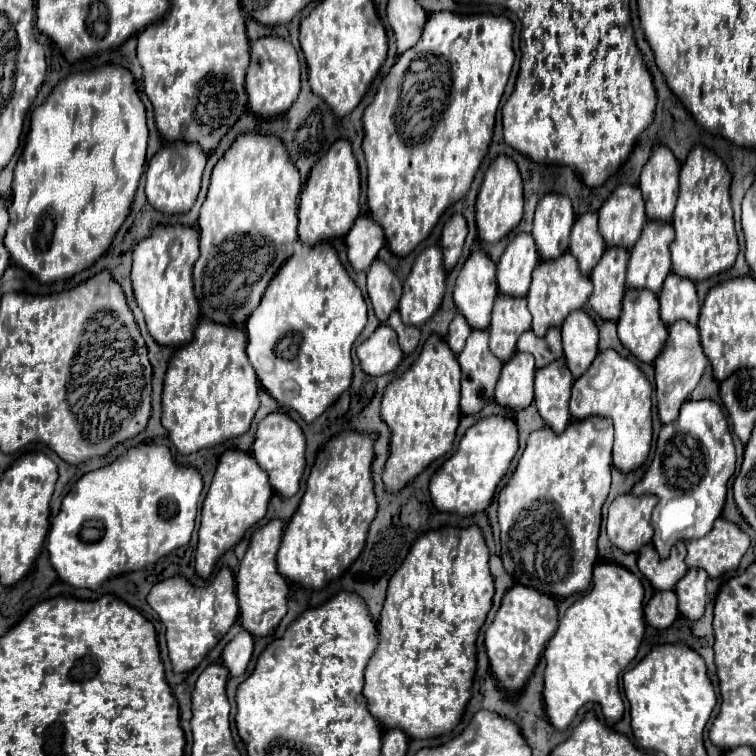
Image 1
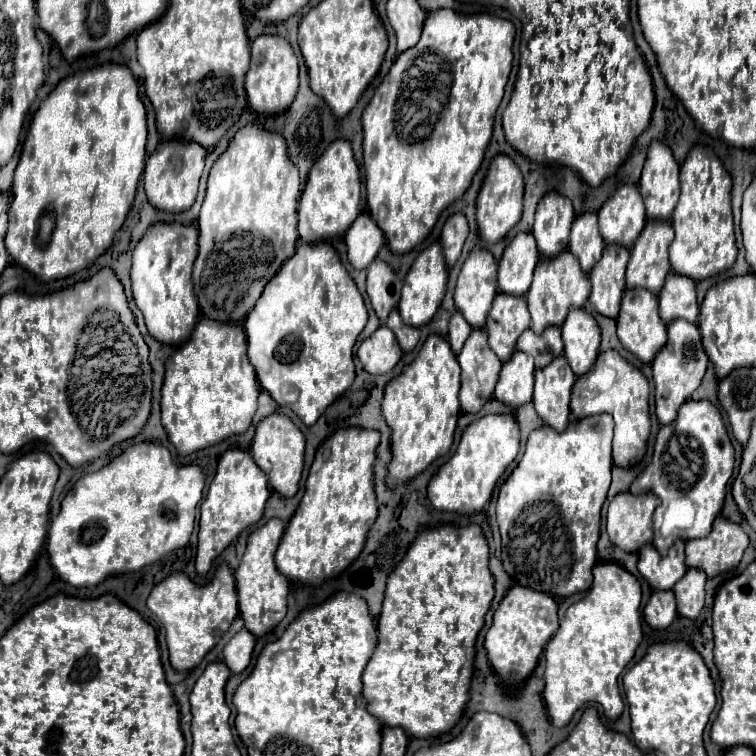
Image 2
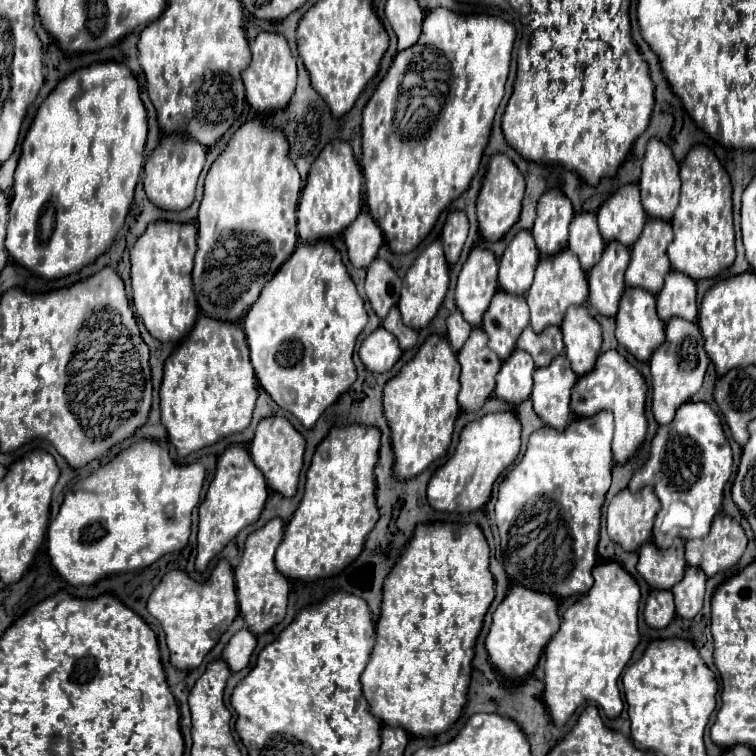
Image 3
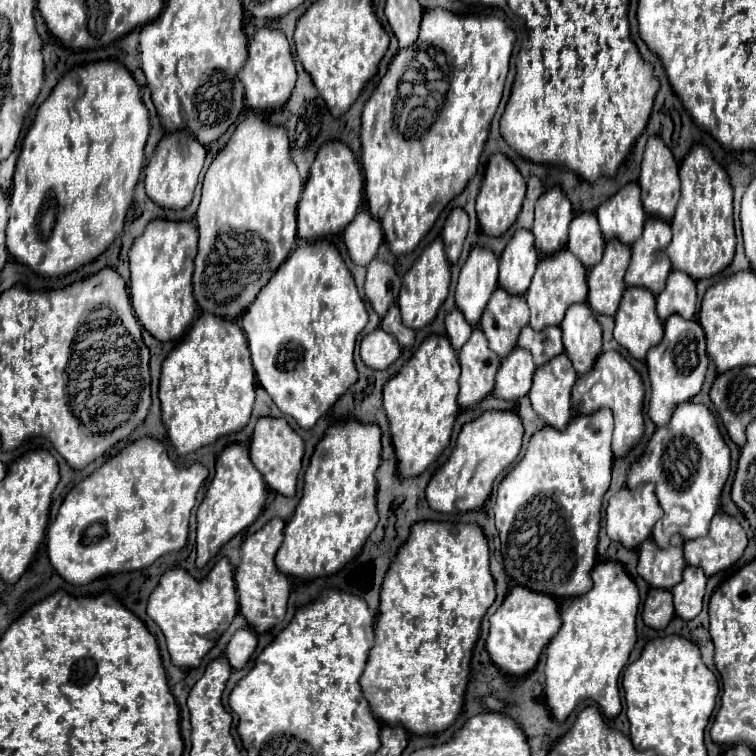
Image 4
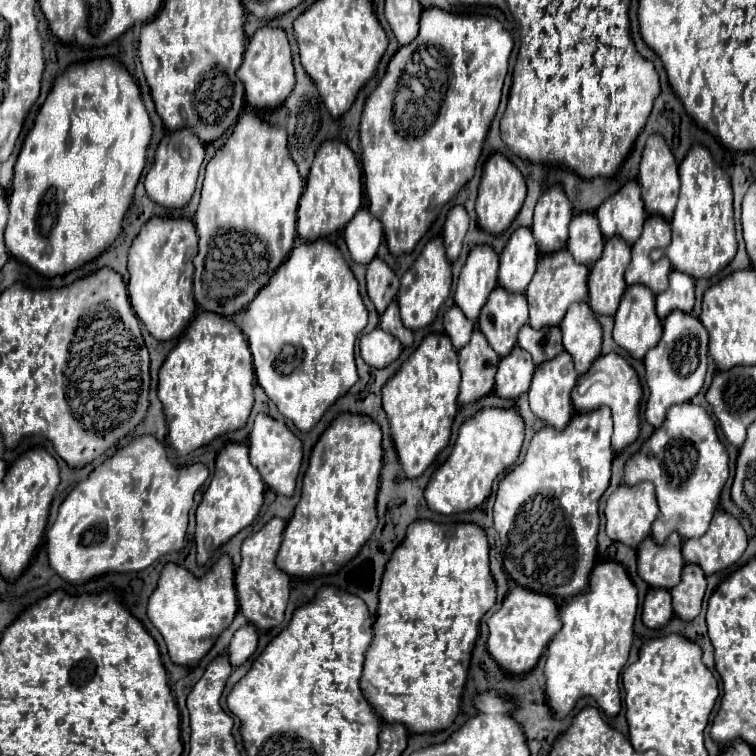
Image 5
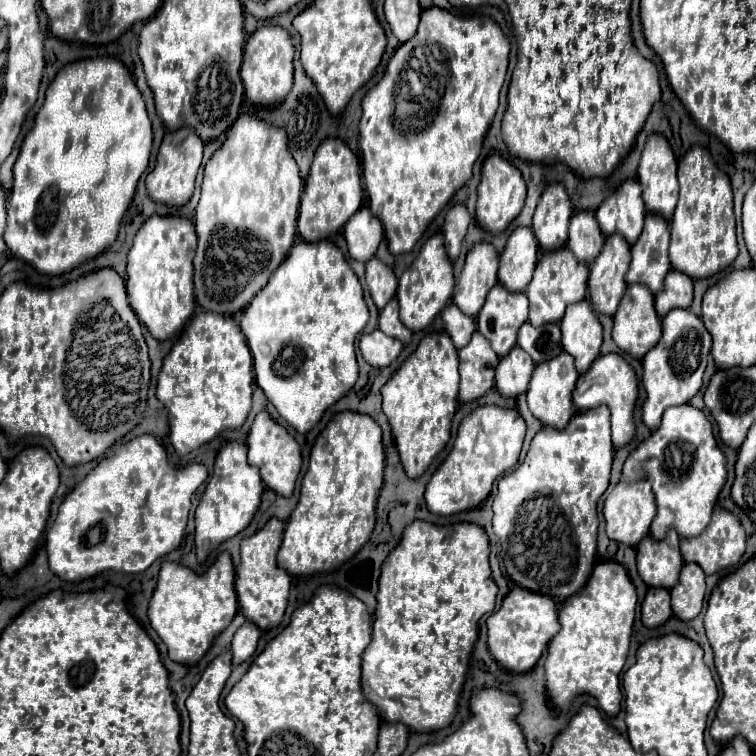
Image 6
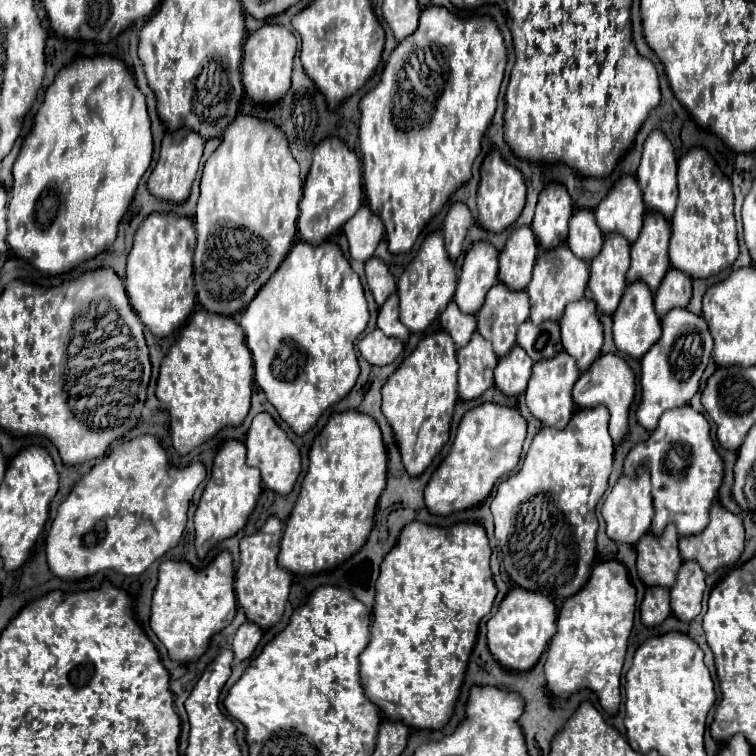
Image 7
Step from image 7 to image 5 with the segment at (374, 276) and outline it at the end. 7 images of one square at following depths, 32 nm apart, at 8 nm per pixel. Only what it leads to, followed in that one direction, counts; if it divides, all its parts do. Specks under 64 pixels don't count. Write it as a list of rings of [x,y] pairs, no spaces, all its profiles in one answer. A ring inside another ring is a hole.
[[[378,258],[372,260],[372,264],[366,266],[366,288],[368,288],[368,296],[374,302],[378,314],[382,314],[386,310],[386,306],[396,298],[398,294],[398,286],[400,280],[396,278],[396,274]]]

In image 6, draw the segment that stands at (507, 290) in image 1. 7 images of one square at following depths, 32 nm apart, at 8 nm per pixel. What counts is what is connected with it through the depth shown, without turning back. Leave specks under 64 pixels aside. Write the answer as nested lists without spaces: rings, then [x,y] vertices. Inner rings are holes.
[[[516,228],[500,254],[498,280],[512,292],[524,292],[538,260],[538,244],[530,228]]]

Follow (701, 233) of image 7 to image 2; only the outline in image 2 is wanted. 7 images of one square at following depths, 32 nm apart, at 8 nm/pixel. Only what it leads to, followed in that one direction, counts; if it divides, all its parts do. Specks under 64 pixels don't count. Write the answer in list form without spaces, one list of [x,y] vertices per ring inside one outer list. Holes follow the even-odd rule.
[[[694,146],[682,168],[680,184],[682,194],[672,216],[672,226],[676,232],[674,242],[670,244],[670,264],[676,274],[690,276],[692,280],[704,280],[716,276],[718,272],[730,268],[736,260],[736,238],[732,222],[732,204],[730,204],[730,176],[724,170],[722,162],[708,146]]]

